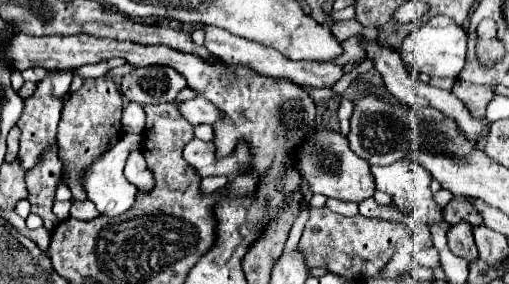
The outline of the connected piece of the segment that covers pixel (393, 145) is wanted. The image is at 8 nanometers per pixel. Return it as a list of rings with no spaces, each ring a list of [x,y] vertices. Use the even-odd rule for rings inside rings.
[[[366,95],[356,101],[354,115],[350,119],[350,149],[366,159],[370,165],[388,165],[394,161],[404,159],[404,155],[410,149],[416,147],[432,147],[436,151],[454,151],[458,155],[466,155],[468,151],[478,149],[476,143],[470,143],[464,139],[464,135],[458,133],[458,127],[454,121],[446,119],[432,107],[420,107],[418,111],[408,107],[392,107],[390,103],[376,99],[372,95]]]

